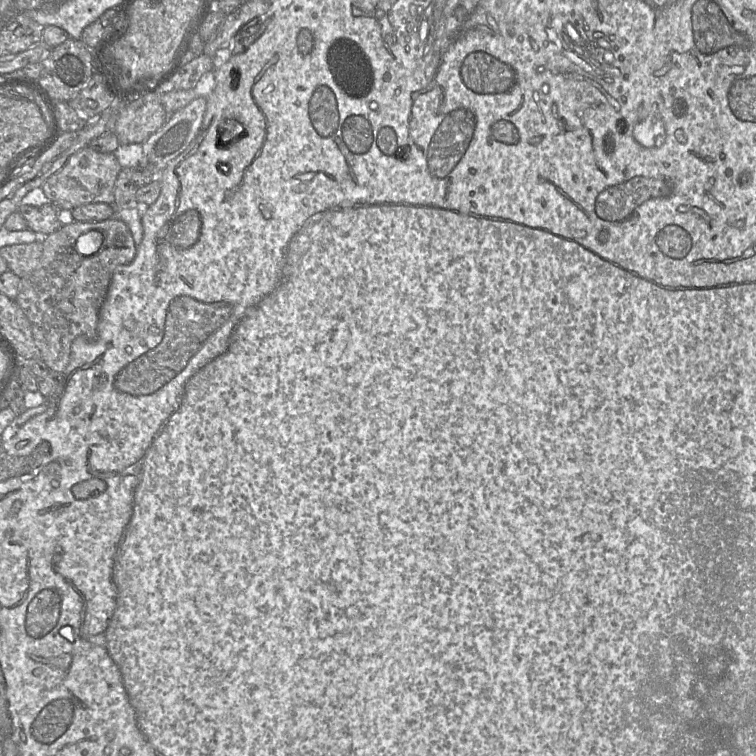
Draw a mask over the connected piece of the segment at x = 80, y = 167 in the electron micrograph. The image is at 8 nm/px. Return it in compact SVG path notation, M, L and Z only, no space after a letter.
M85 147L71 155L64 166L41 186L45 196L60 212L89 203L114 205L114 185L122 167L113 153L99 153Z

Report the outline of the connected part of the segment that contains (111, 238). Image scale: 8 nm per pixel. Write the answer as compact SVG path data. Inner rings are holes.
M64 218L58 230L44 237L40 262L34 271L21 278L15 301L31 323L40 359L52 372L65 370L74 339L78 336L96 339L99 311L112 274L117 266L131 263L136 253L137 246L129 227L116 218L100 222L78 222ZM91 230L102 234L101 248L91 256L80 255L76 251L76 240Z

